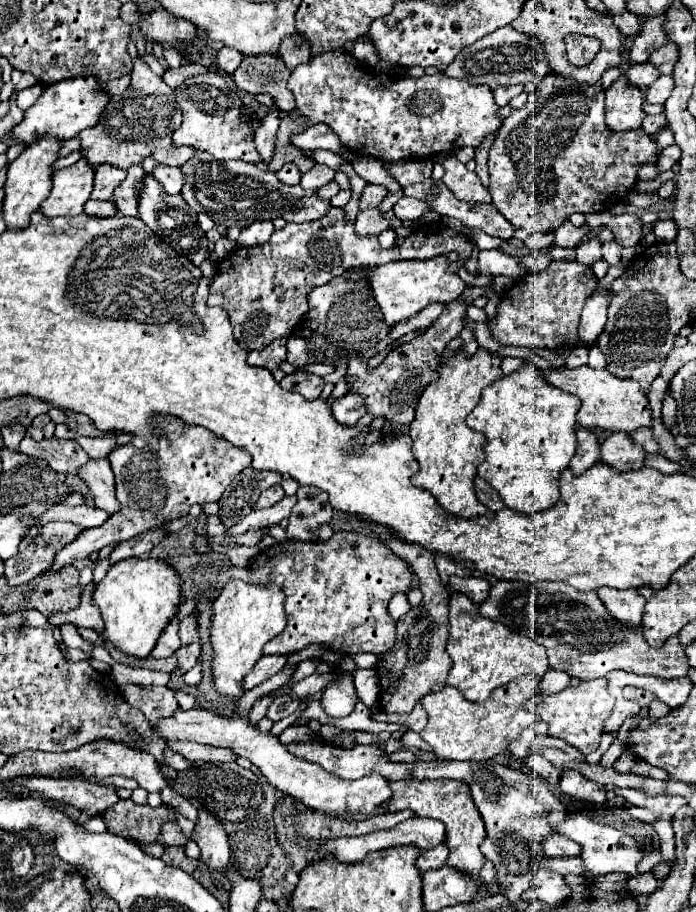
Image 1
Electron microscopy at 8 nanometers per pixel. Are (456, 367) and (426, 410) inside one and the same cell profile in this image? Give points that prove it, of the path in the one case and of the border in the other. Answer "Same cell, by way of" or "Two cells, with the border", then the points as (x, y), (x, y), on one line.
Same cell, by way of (451, 382)

